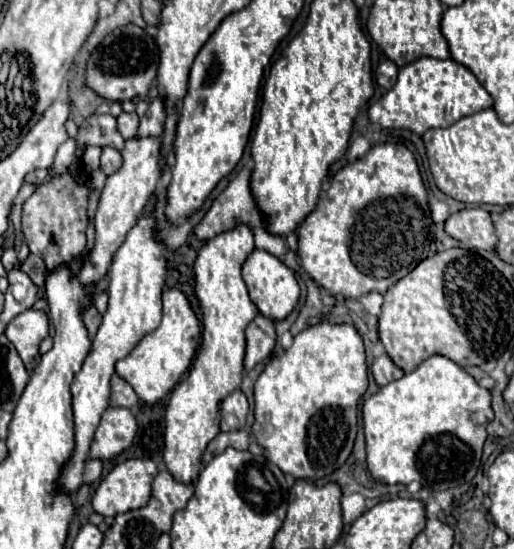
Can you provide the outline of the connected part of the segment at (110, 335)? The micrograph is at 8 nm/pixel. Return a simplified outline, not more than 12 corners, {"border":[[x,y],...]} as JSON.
{"border":[[146,205],[110,267],[108,309],[74,375],[74,451],[58,491],[100,479],[88,455],[114,365],[160,325],[166,247]]}

